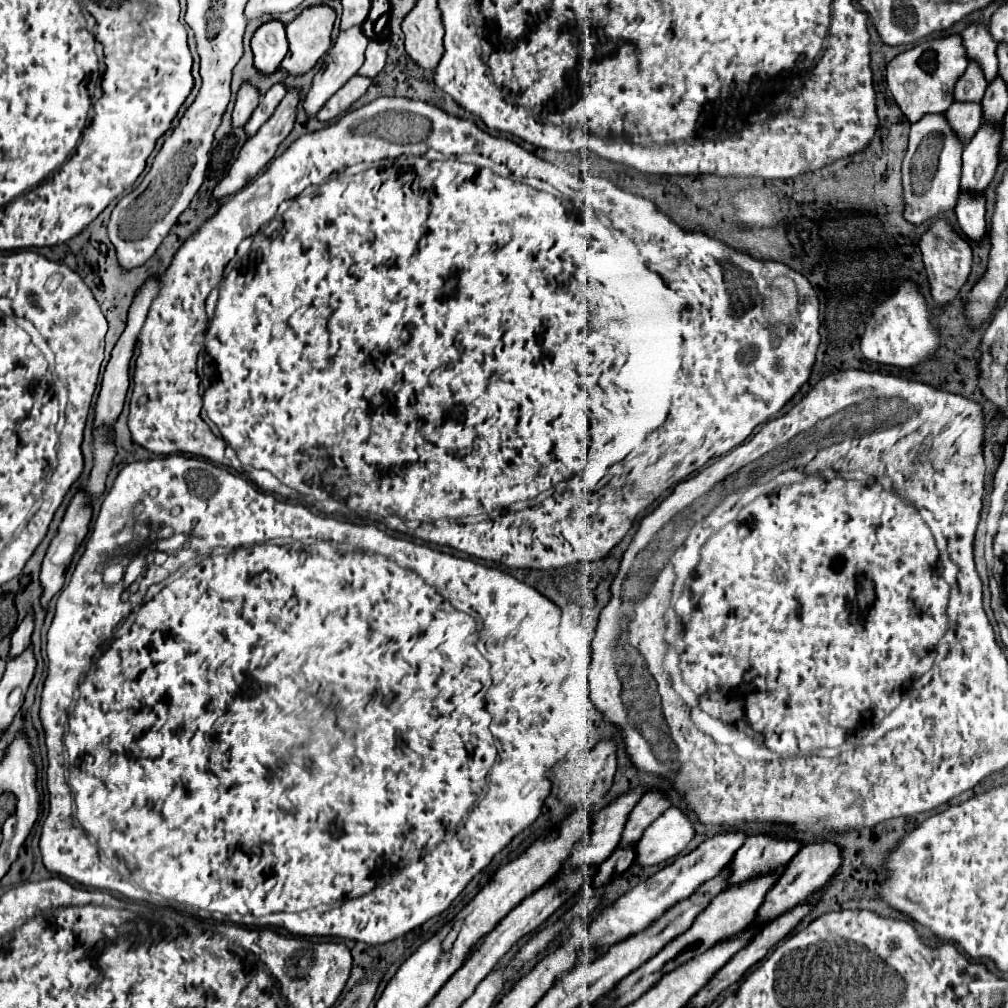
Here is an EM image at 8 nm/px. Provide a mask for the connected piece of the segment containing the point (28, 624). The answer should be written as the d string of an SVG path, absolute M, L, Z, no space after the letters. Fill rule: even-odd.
M27 615L23 623L17 627L17 631L11 635L11 651L9 659L15 659L31 645L31 633L33 633L33 615Z

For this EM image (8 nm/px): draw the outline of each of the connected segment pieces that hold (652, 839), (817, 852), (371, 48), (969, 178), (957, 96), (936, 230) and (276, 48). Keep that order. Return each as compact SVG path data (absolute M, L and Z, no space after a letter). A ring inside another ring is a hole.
M669 807L653 821L635 845L639 865L659 865L679 855L695 837L693 819L679 807Z
M813 843L813 845L801 847L801 851L793 857L793 861L789 861L783 877L773 885L773 889L765 897L765 903L759 907L757 917L755 917L753 923L769 923L769 921L777 919L779 915L783 915L785 911L789 911L791 907L795 907L797 903L805 901L811 893L821 889L831 879L831 875L839 869L839 865L841 865L841 849L839 849L839 845Z
M369 43L367 51L365 51L365 63L361 65L361 69L357 71L357 75L369 77L373 79L383 67L385 67L385 59L387 59L387 47L385 43Z
M985 127L969 141L963 151L961 191L983 195L997 169L997 151L1001 145L1001 127Z
M969 63L965 75L955 85L953 99L959 103L981 103L985 89L987 89L987 83L985 79L981 79L981 71L977 71L973 63Z
M935 223L935 227L923 233L919 247L923 253L923 263L925 263L931 295L937 305L947 305L949 301L957 297L961 287L967 283L967 277L971 273L971 259L973 259L971 247L957 231L951 229L949 223Z
M269 21L261 25L253 39L251 39L251 49L253 49L253 65L261 75L271 75L279 69L283 57L287 55L287 37L285 37L285 27L279 21Z

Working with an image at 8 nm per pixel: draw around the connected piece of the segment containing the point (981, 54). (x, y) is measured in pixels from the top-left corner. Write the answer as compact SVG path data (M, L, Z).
M969 25L963 31L963 47L967 51L967 59L979 63L987 83L993 83L997 79L997 45L989 39L989 29L985 25Z

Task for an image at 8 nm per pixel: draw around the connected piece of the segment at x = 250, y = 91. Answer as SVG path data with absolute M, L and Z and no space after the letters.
M243 85L237 93L237 103L233 109L233 127L243 127L257 105L259 105L259 91L251 85Z

